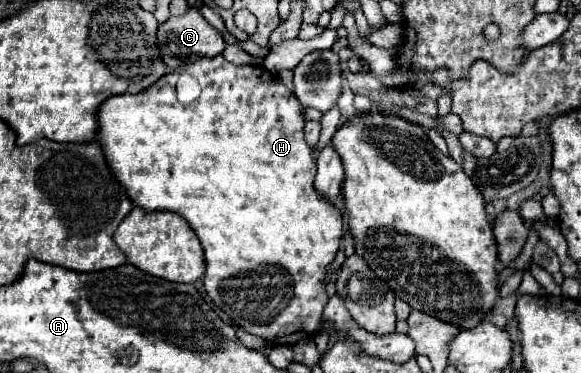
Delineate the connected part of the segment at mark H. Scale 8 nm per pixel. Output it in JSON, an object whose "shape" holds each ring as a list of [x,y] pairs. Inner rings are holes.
{"shape":[[[224,56],[216,58],[202,58],[186,68],[186,72],[198,80],[202,92],[200,96],[184,104],[178,100],[178,78],[182,72],[170,72],[166,74],[154,88],[148,88],[140,94],[120,94],[108,98],[98,112],[98,140],[102,144],[102,150],[106,154],[106,160],[114,172],[114,176],[120,180],[120,184],[126,188],[130,200],[134,206],[140,206],[144,210],[170,210],[180,214],[188,220],[188,224],[194,228],[196,236],[200,238],[206,254],[206,274],[204,274],[204,288],[208,296],[216,302],[218,308],[222,308],[236,326],[244,328],[248,334],[260,336],[266,342],[274,346],[294,346],[296,342],[304,338],[312,338],[322,324],[322,310],[328,302],[328,294],[324,288],[324,278],[328,272],[328,266],[336,258],[336,252],[340,248],[342,238],[342,212],[328,202],[322,194],[314,188],[314,176],[316,176],[316,162],[312,156],[312,148],[304,140],[304,116],[300,114],[298,98],[280,82],[278,76],[270,74],[262,66],[234,66]]]}

